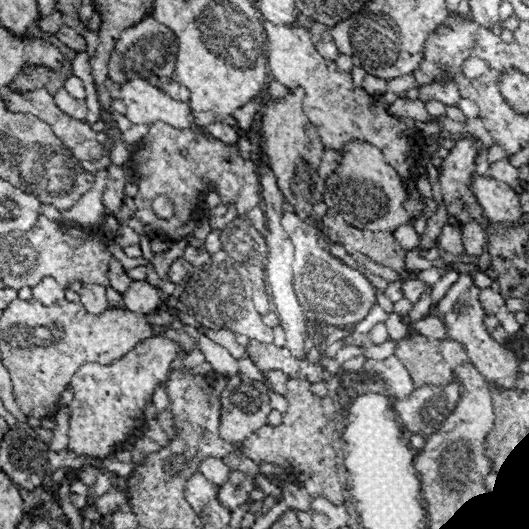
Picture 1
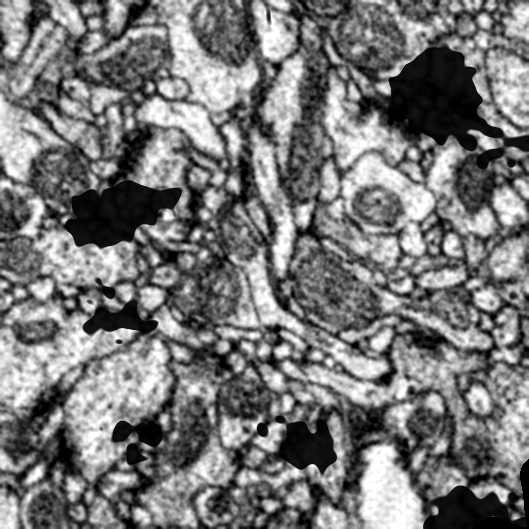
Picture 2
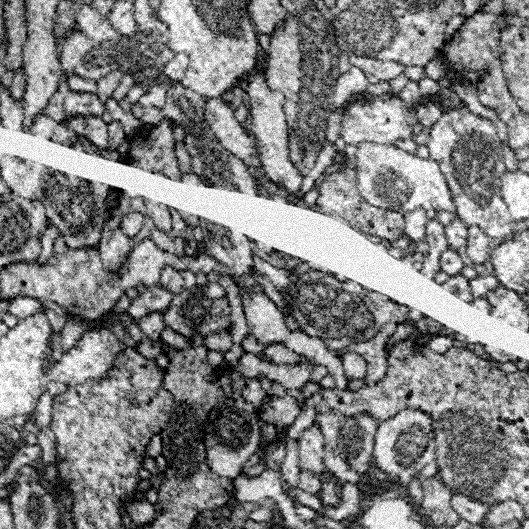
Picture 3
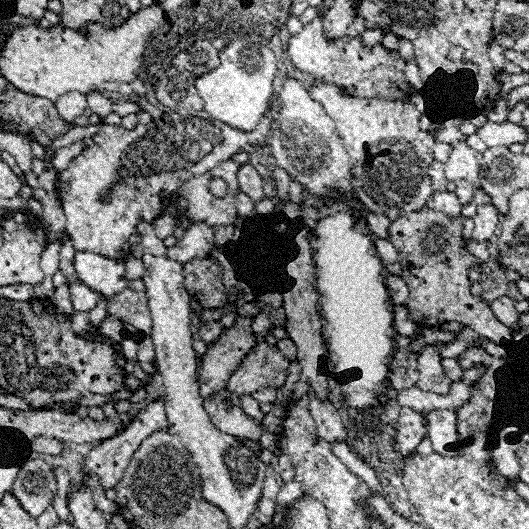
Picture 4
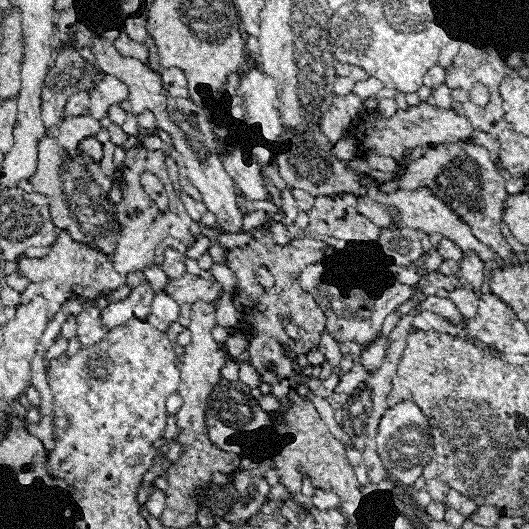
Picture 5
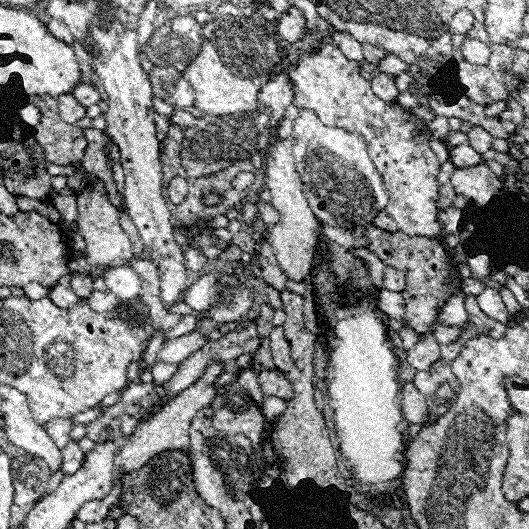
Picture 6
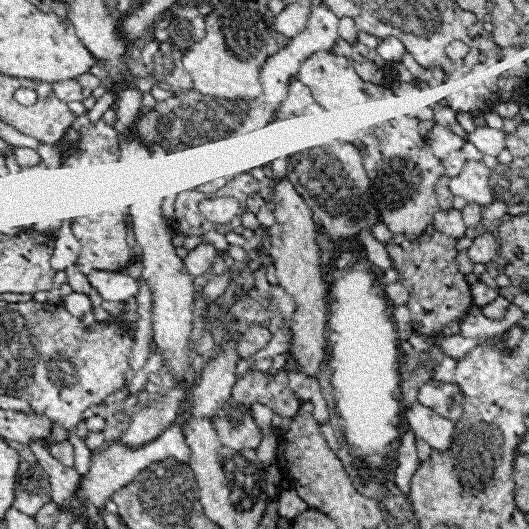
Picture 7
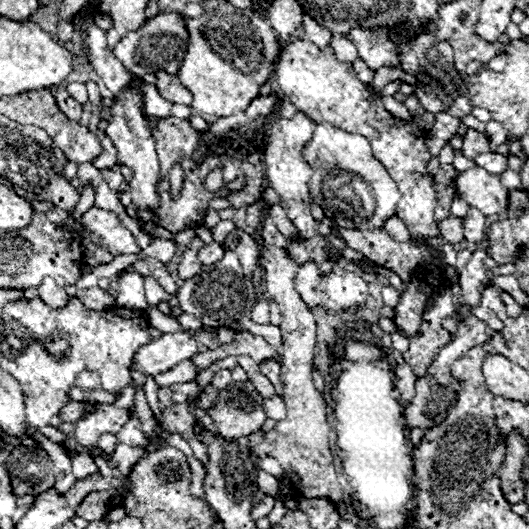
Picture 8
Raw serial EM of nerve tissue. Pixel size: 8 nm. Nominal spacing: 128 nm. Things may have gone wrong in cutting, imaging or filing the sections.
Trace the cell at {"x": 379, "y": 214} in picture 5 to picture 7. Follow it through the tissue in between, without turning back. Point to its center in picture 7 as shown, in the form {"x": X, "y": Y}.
{"x": 331, "y": 176}

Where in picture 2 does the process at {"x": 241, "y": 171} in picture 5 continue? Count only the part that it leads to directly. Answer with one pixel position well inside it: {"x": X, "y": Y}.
{"x": 193, "y": 119}

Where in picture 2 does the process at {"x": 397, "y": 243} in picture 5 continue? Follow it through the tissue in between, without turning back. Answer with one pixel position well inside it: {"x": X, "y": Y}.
{"x": 411, "y": 240}

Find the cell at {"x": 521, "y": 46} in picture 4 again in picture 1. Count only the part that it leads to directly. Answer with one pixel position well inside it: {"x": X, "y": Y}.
{"x": 485, "y": 7}

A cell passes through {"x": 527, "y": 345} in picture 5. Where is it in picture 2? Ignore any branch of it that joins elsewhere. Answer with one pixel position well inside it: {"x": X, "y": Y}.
{"x": 507, "y": 333}

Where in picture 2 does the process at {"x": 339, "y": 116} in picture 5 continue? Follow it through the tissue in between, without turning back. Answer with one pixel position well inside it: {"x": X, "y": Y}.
{"x": 330, "y": 177}

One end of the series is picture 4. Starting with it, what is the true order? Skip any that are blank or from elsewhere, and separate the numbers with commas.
4, 7, 6, 8, 1, 2, 3, 5

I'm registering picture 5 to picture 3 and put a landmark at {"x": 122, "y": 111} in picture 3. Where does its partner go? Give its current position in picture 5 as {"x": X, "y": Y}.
{"x": 117, "y": 124}

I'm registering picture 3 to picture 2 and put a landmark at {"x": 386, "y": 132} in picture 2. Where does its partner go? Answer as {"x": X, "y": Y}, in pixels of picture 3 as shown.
{"x": 393, "y": 113}

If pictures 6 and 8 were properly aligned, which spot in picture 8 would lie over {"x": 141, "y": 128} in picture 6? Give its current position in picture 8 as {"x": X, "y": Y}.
{"x": 141, "y": 128}

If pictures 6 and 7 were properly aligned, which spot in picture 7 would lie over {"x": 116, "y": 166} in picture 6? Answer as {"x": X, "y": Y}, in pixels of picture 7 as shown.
{"x": 109, "y": 144}

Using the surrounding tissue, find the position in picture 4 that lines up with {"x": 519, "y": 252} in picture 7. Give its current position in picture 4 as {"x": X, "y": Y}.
{"x": 516, "y": 244}

